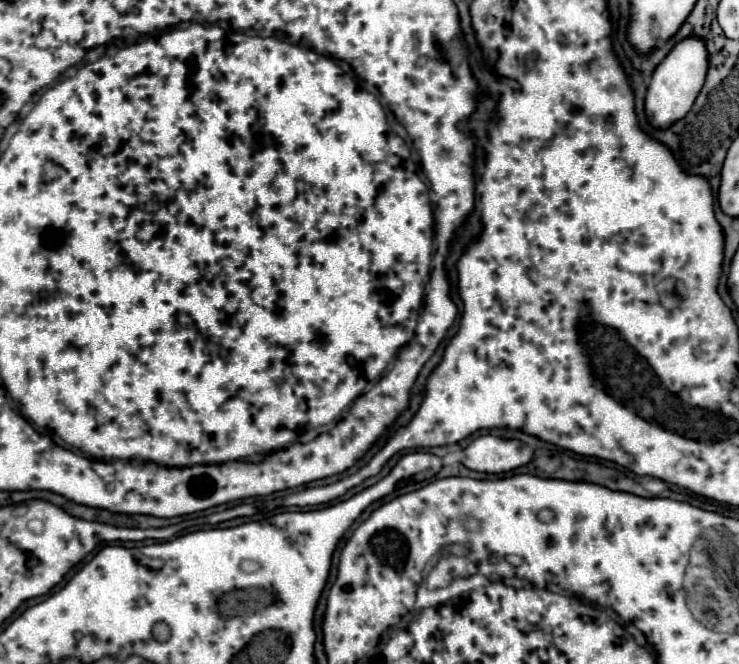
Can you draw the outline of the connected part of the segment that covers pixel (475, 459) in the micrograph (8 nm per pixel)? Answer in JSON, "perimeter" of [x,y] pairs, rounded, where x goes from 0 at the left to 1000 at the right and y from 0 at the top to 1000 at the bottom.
{"perimeter":[[[648,657],[627,678],[627,702],[645,711],[681,714],[713,699],[721,678],[702,663],[681,663],[673,657]]]}

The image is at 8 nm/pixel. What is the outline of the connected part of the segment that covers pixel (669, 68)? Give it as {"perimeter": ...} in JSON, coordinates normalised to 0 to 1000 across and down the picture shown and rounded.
{"perimeter":[[[932,54],[916,63],[881,114],[881,127],[878,127],[876,148],[873,148],[873,166],[876,166],[881,187],[889,193],[900,193],[922,181],[935,166],[946,136],[951,133],[957,105],[959,105],[959,81],[954,69],[954,57]]]}

